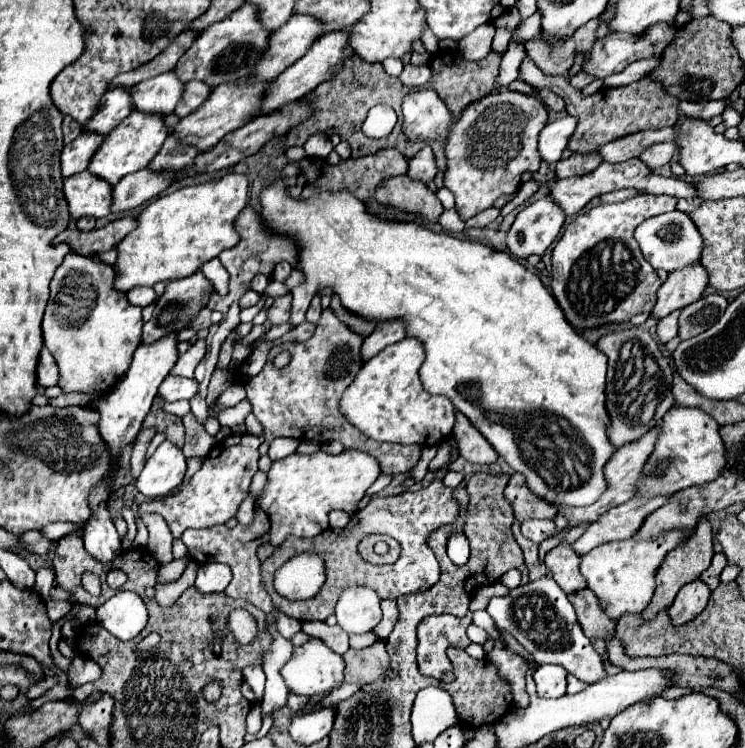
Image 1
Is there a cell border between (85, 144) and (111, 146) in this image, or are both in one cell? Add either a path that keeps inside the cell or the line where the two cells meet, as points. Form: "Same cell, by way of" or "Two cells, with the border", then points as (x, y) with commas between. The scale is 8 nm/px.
Two cells, with the border (87, 170), (92, 155), (94, 155), (94, 153), (98, 150), (98, 147), (102, 144), (102, 141), (104, 141), (105, 136)

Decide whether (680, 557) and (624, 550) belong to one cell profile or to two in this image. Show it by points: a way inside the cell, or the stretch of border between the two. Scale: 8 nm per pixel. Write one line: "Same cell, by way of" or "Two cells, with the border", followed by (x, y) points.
Two cells, with the border (642, 614), (642, 611), (648, 607), (654, 596), (656, 573), (662, 566), (664, 559), (678, 545), (681, 545), (686, 539), (693, 537), (695, 526)

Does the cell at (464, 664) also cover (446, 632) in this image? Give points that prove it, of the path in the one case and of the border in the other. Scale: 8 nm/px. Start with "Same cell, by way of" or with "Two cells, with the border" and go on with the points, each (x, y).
Two cells, with the border (441, 685), (452, 683), (455, 677), (452, 663), (450, 663), (450, 660), (447, 656), (447, 650), (451, 646), (460, 649), (465, 649)

